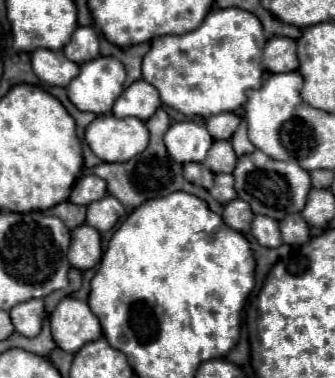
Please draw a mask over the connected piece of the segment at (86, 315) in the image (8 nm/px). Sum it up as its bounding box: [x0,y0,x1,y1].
[50,298,102,352]

